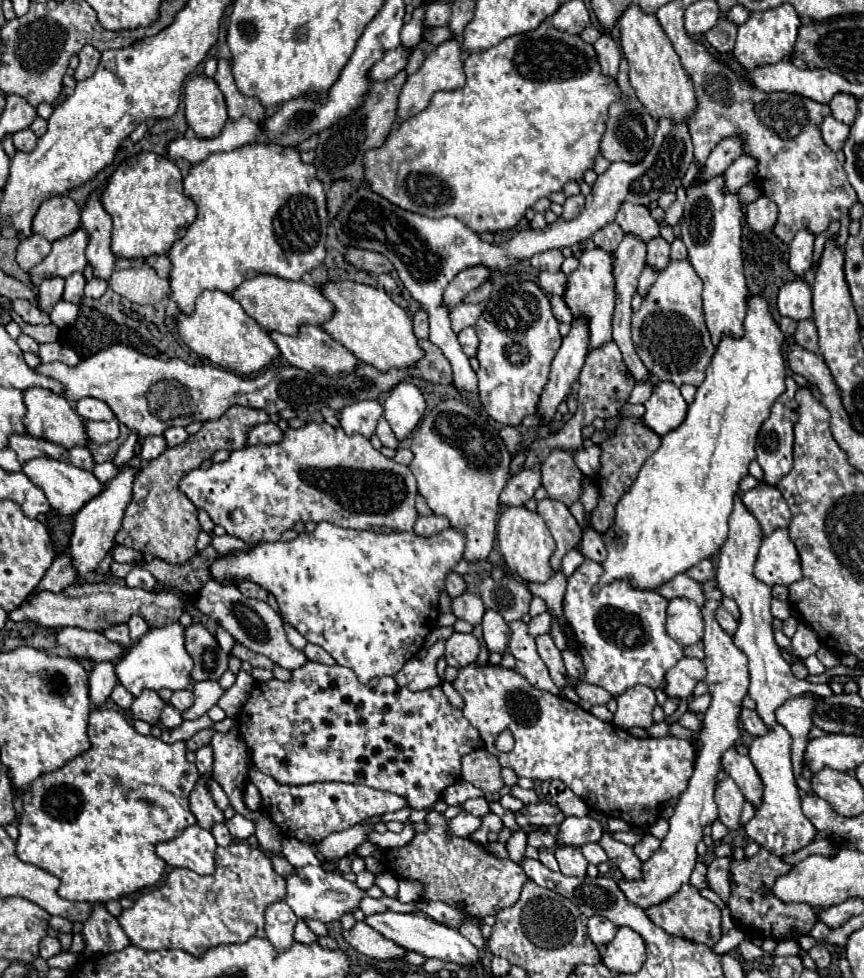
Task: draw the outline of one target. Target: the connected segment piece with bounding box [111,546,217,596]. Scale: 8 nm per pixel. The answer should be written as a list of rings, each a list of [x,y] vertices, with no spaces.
[[[207,546],[203,552],[197,552],[191,560],[185,564],[169,564],[161,558],[155,558],[151,562],[139,560],[139,562],[125,562],[125,564],[111,564],[111,574],[115,578],[125,578],[135,566],[143,566],[149,570],[161,584],[175,588],[183,594],[195,594],[211,576],[209,576],[209,564],[215,560],[217,552],[213,546]]]

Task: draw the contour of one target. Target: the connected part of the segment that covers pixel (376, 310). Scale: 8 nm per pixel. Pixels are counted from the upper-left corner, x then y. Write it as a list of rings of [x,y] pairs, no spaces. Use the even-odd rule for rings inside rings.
[[[351,280],[345,282],[325,282],[319,286],[321,294],[333,304],[335,312],[329,320],[321,324],[321,328],[341,342],[349,352],[355,354],[357,360],[375,366],[377,370],[387,372],[389,368],[401,368],[415,364],[423,350],[417,346],[417,338],[413,334],[411,318],[403,308],[399,308],[385,290],[377,290],[367,284],[357,284]]]

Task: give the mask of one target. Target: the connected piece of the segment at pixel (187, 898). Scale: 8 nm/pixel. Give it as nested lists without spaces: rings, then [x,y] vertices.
[[[233,842],[231,846],[223,848],[217,846],[217,862],[215,872],[211,876],[199,876],[189,868],[173,868],[171,874],[165,878],[165,884],[143,892],[135,906],[123,910],[117,918],[125,934],[129,936],[131,944],[143,950],[161,950],[161,948],[181,948],[193,956],[201,956],[207,948],[215,948],[221,944],[243,944],[255,936],[257,926],[263,926],[263,912],[271,902],[285,898],[285,878],[279,876],[269,856],[261,848],[253,848],[243,842]]]

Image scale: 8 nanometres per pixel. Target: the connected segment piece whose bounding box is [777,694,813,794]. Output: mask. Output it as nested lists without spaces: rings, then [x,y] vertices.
[[[803,694],[799,698],[787,700],[779,710],[777,710],[777,720],[787,728],[787,732],[793,738],[793,750],[791,750],[791,760],[793,760],[793,772],[797,778],[799,790],[805,794],[813,792],[809,782],[803,778],[803,752],[807,746],[807,734],[813,726],[811,722],[811,706],[813,700],[809,694]]]

